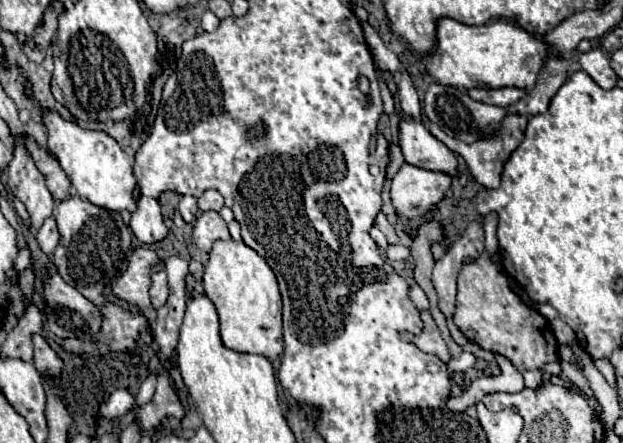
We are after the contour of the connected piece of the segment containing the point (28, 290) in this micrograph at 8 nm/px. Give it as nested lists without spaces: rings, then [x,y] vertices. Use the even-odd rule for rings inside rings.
[[[27,268],[23,274],[21,274],[21,290],[25,294],[25,302],[29,302],[31,294],[33,294],[33,284],[35,284],[35,274],[31,268]]]

